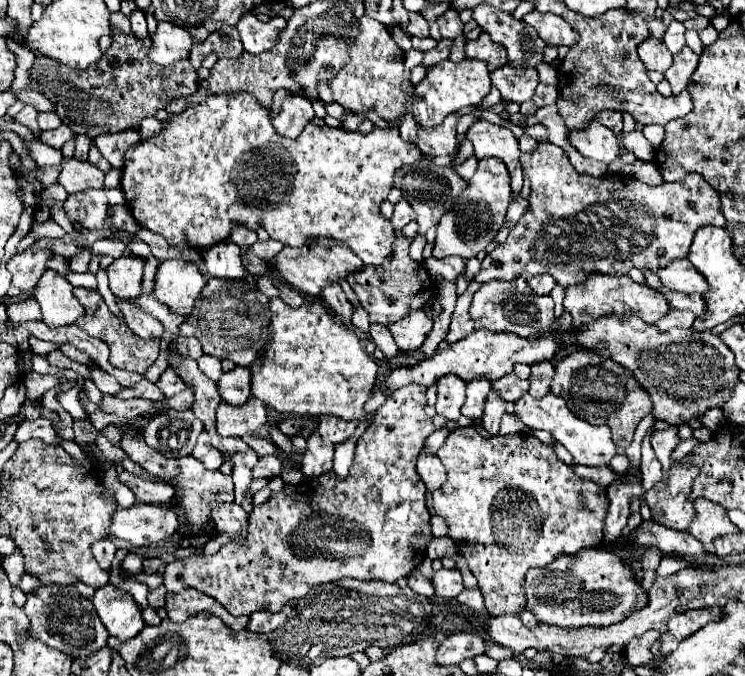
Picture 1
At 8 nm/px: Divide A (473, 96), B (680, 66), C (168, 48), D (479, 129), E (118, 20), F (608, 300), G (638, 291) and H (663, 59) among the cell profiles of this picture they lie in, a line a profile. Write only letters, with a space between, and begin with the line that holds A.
A
B
C
D
E
F G
H

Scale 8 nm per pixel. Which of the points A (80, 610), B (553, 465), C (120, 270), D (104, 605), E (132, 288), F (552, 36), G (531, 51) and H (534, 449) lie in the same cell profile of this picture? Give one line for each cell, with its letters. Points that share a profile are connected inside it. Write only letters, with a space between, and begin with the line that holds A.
A
B H
C E
D
F
G

